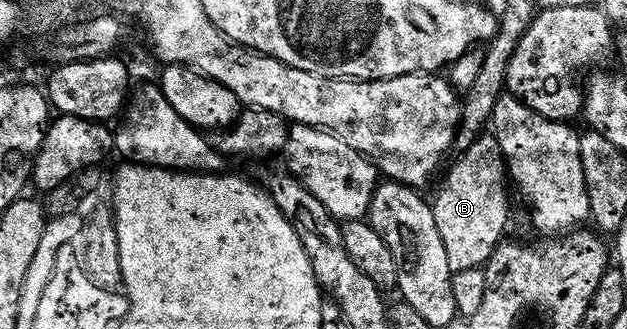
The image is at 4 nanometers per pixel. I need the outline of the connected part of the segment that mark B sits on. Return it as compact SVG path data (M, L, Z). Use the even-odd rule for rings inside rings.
M492 133L479 135L471 147L465 149L453 170L445 177L437 198L432 198L435 227L447 251L447 263L454 273L480 269L488 265L498 245L502 244L505 224L509 221L509 197L505 194L507 166Z

